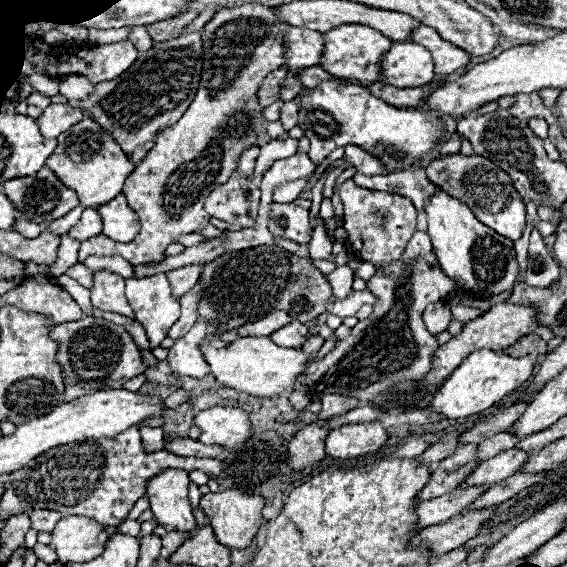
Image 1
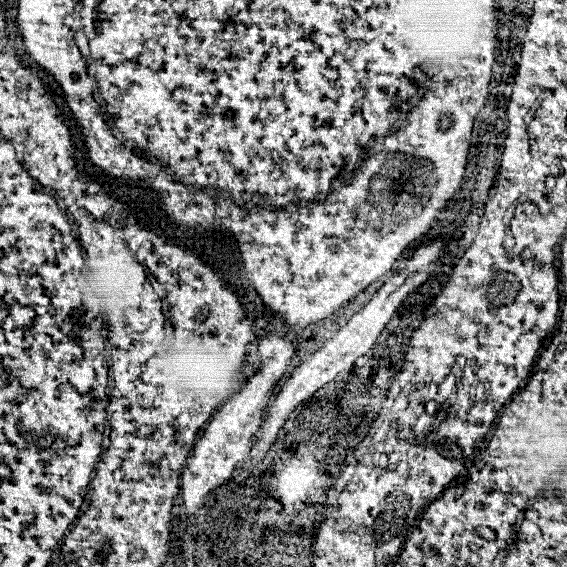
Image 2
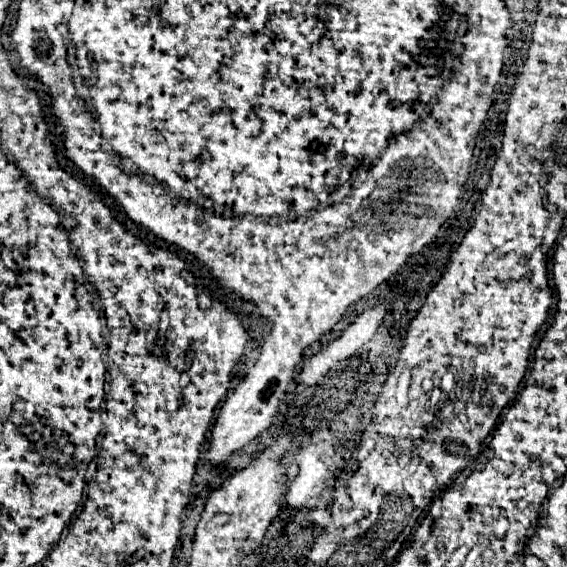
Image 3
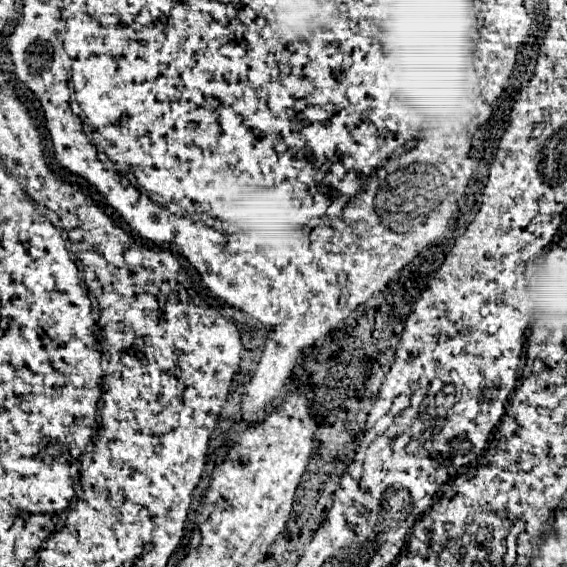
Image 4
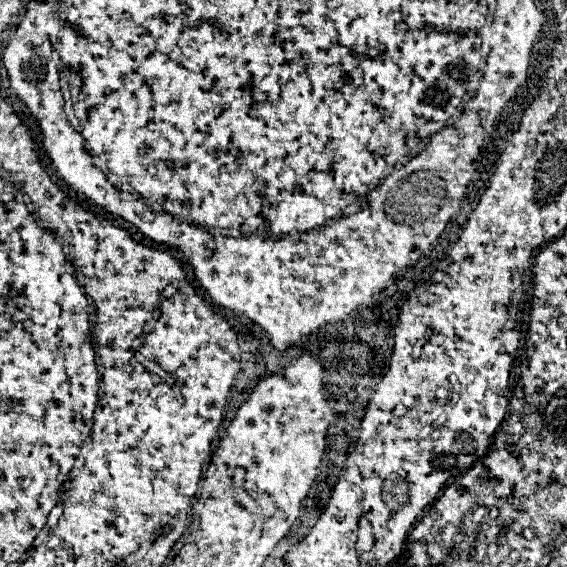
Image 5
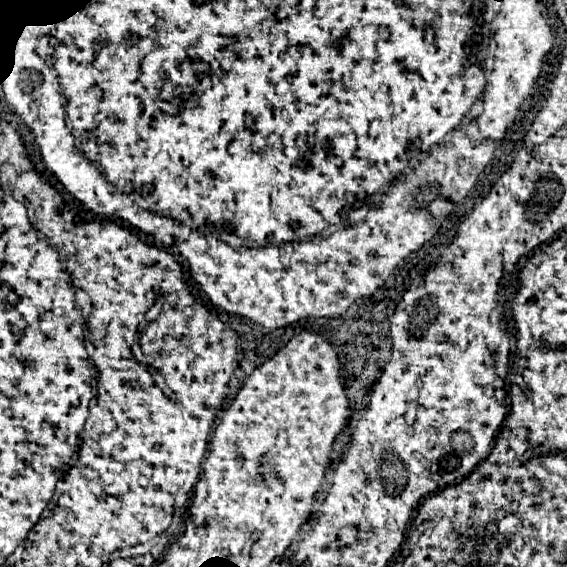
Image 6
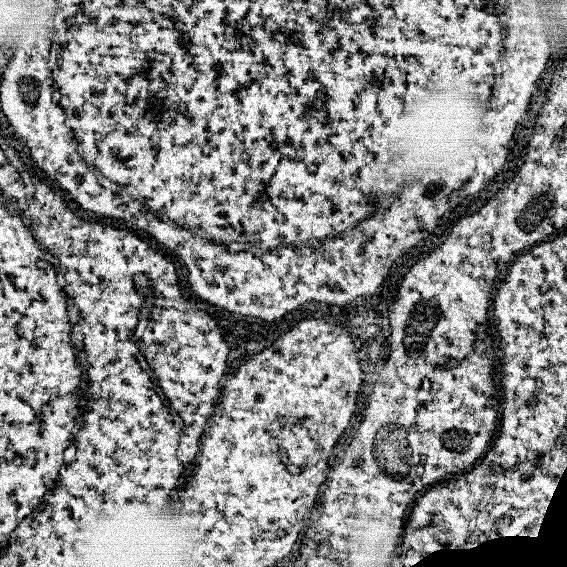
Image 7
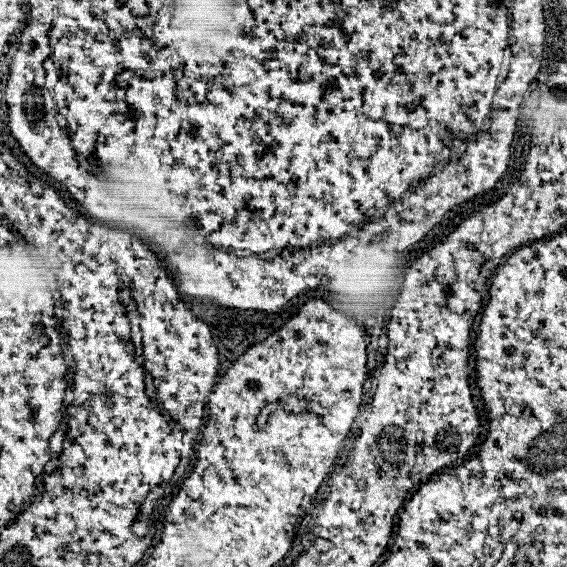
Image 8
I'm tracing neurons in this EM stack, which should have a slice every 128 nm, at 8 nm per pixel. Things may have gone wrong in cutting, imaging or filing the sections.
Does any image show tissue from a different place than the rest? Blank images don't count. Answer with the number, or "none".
1

